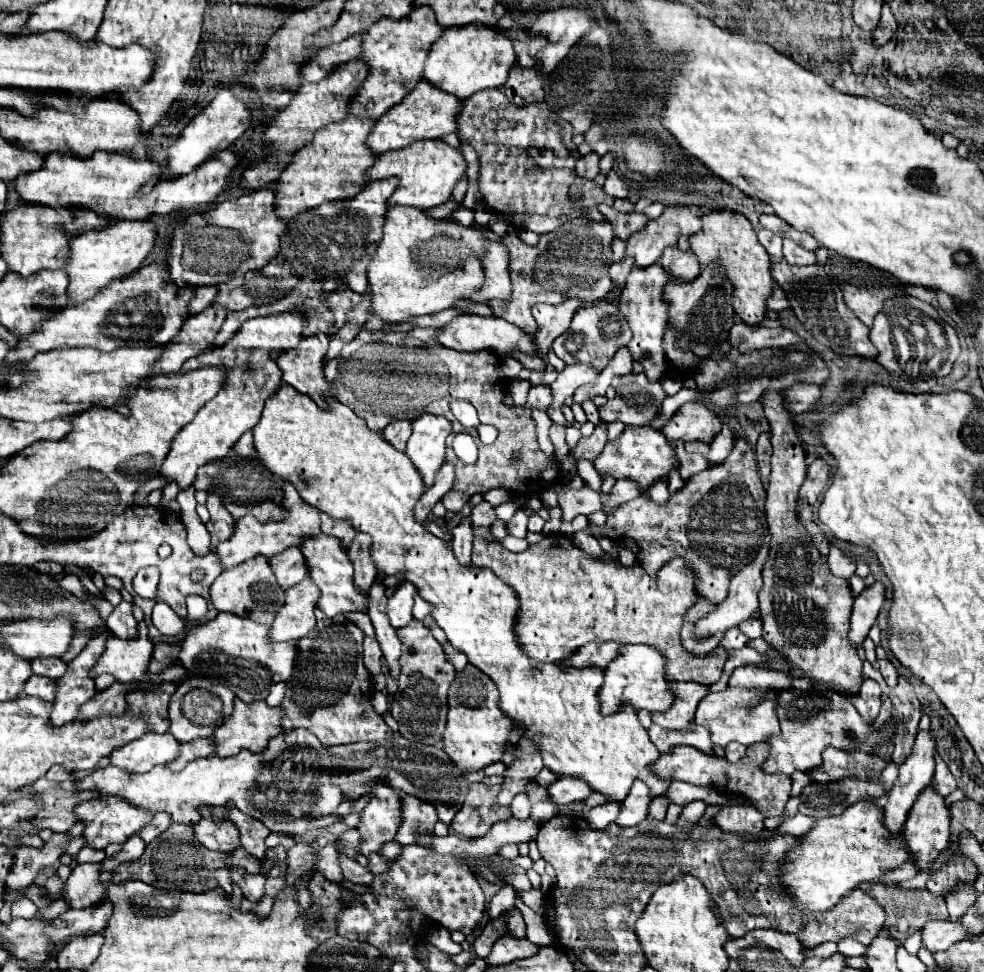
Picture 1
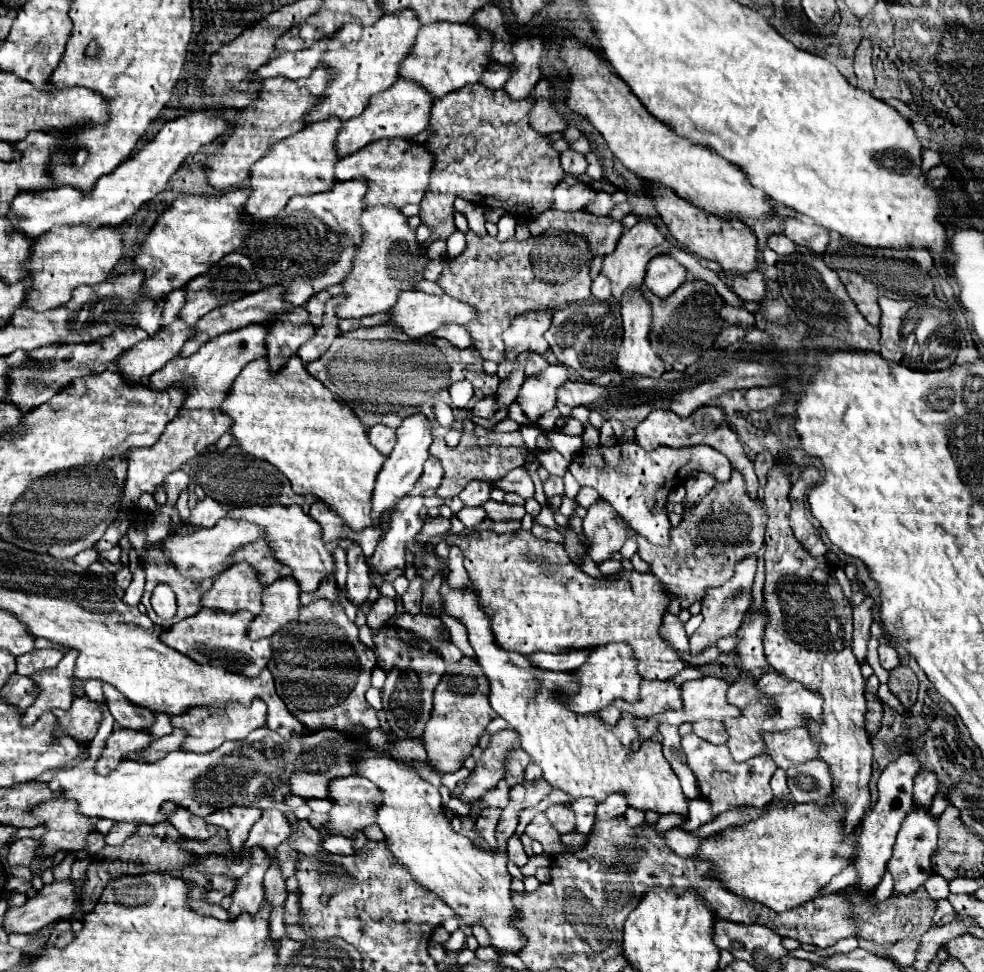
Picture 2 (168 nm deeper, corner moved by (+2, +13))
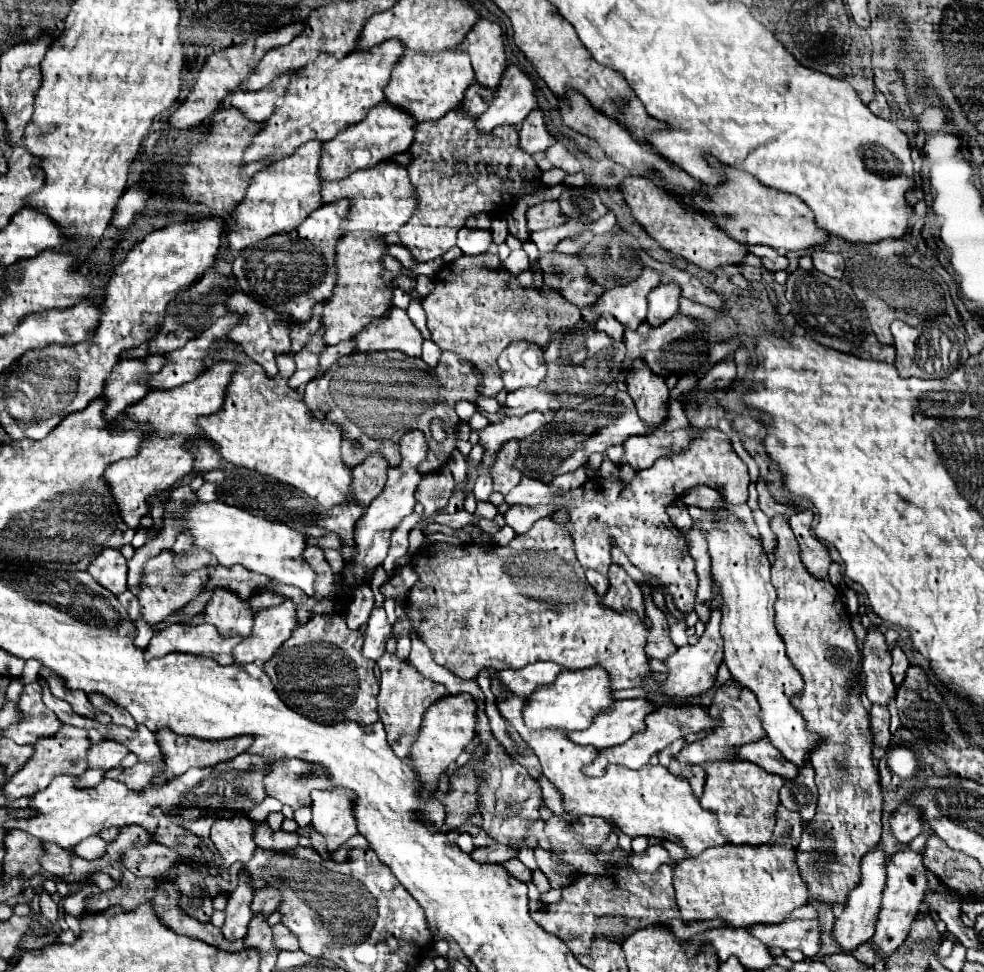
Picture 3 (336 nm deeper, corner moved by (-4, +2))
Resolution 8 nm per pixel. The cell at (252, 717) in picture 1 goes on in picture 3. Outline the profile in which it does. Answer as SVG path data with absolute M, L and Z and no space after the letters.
M172 730L158 732L164 762L172 776L184 774L188 768L214 766L216 762L230 760L248 750L252 736L238 736L228 740L200 740L196 736L180 736Z

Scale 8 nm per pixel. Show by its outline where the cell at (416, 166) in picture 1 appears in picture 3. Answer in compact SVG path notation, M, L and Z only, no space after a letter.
M384 160L382 164L376 164L374 168L358 170L350 174L344 180L336 182L324 182L322 184L322 200L324 202L336 202L342 198L352 200L352 212L342 224L344 232L350 230L372 230L378 234L390 234L398 232L414 214L418 208L416 190L410 182L408 170L402 164L396 164L394 160Z

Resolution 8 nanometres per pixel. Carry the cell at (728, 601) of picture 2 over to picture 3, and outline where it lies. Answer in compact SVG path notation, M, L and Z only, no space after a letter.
M714 608L709 621L706 623L706 630L704 630L702 638L698 640L698 644L682 646L682 648L676 650L674 656L670 656L670 660L666 660L668 678L664 680L662 692L666 696L670 696L674 702L684 702L684 700L690 700L692 696L700 696L702 692L706 692L708 688L714 686L718 664L722 662L722 638L720 638L719 631L721 616L721 611Z

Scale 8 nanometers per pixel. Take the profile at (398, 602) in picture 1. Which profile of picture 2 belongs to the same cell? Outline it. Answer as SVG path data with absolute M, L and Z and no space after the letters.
M380 597L378 601L372 603L372 609L368 613L368 627L374 631L382 629L386 625L384 621L388 621L394 613L396 613L396 601L390 597Z

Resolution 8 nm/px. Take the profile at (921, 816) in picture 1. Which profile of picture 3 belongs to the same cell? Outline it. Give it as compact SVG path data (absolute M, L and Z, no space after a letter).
M904 846L900 852L896 852L890 858L888 868L888 880L886 880L886 892L882 896L882 910L878 916L878 924L876 924L876 934L870 940L870 946L880 952L880 956L888 956L892 954L908 936L910 924L914 922L914 918L920 912L920 906L924 902L924 894L928 894L928 870L924 868L924 854L910 850L908 846Z

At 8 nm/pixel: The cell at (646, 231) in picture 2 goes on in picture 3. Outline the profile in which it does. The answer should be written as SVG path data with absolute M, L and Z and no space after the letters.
M644 266L642 274L636 280L614 286L612 290L604 292L596 304L596 312L600 316L612 314L618 322L622 322L634 330L646 318L648 292L658 284L660 284L660 274L654 268Z

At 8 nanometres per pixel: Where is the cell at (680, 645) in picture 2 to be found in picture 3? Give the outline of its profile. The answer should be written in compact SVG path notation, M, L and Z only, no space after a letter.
M638 584L644 592L644 602L646 602L646 614L648 614L648 620L652 624L650 628L650 640L646 644L646 654L650 658L658 658L658 660L666 660L670 658L674 652L676 652L676 644L672 642L672 636L670 636L670 626L668 626L668 620L664 616L662 610L656 608L652 596L650 596L650 590L646 584Z

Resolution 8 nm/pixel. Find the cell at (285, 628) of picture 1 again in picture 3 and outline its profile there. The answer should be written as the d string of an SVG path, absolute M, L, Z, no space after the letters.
M284 600L280 606L256 612L252 634L234 648L236 664L248 664L256 660L268 662L276 654L276 650L290 638L296 626L298 618L292 600Z

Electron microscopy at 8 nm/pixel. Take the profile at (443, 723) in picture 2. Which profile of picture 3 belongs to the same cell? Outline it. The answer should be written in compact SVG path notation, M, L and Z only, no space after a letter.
M470 694L444 696L426 710L420 736L410 750L410 760L422 782L424 794L434 794L438 790L440 776L448 770L452 762L456 762L460 752L464 752L464 748L476 738L476 722L478 722L476 712L478 712L478 702Z

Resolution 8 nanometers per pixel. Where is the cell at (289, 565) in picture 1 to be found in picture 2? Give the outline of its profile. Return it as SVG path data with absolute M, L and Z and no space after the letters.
M262 539L242 545L236 553L230 555L228 565L240 563L242 559L248 561L256 569L256 573L260 573L260 581L264 581L264 585L270 585L272 581L286 577L286 573L280 573L282 565L270 555L270 549L266 547L266 543Z

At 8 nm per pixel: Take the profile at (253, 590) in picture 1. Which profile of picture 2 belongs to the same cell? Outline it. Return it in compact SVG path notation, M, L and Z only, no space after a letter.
M236 563L214 579L210 591L202 595L200 605L212 611L250 611L258 615L262 609L264 585L258 581L254 569L248 563Z

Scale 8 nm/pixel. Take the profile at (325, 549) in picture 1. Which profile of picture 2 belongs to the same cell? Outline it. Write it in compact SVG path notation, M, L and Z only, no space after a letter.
M298 505L234 507L228 511L228 517L234 521L248 521L258 525L264 531L264 539L272 557L276 557L276 561L292 569L292 577L296 577L302 591L316 591L322 577L334 573L334 557L324 549L324 543L320 537L320 525L316 525L316 521L312 521L312 517L302 511L302 507Z

